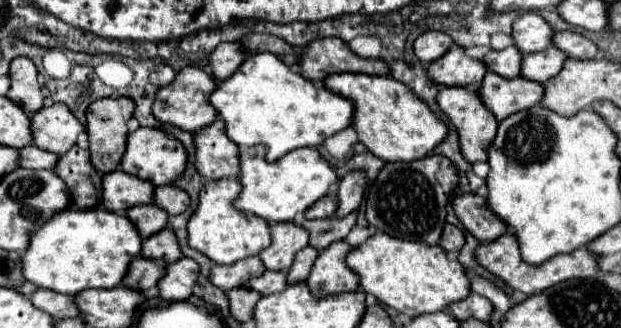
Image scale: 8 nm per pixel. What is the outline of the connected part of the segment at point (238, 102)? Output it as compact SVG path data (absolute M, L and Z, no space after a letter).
M250 54L242 62L242 66L224 82L216 86L210 94L210 104L218 112L218 116L226 124L226 136L238 146L256 146L264 144L268 148L266 162L276 162L282 154L302 146L320 146L328 136L350 126L352 118L352 102L326 90L322 84L314 84L306 80L302 74L290 70L282 64L274 54Z

